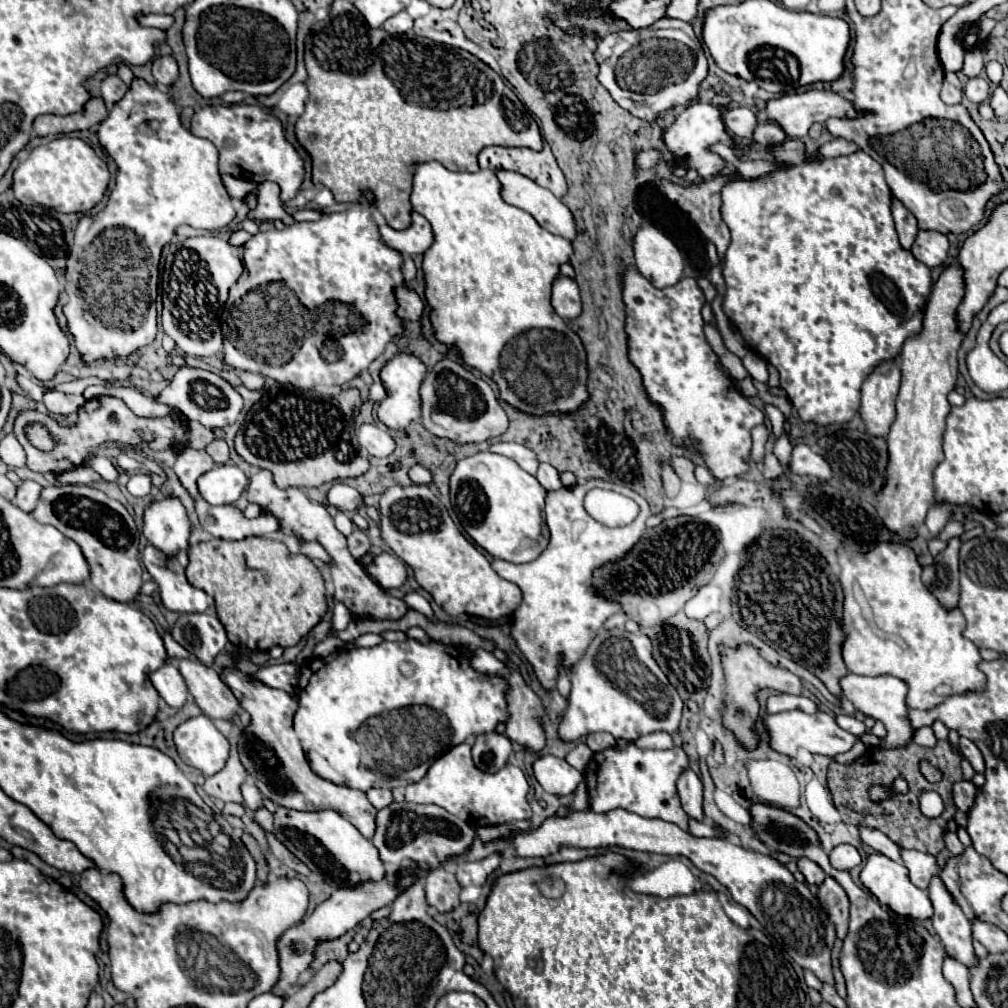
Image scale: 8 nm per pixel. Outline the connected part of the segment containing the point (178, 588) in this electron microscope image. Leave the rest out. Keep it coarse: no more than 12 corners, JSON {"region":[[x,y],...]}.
{"region":[[142,549],[166,609],[206,613],[210,595],[188,583],[184,567]]}

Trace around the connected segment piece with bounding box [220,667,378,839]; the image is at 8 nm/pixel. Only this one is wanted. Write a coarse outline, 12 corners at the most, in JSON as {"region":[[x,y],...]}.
{"region":[[220,679],[252,717],[238,743],[260,793],[298,811],[334,809],[366,839],[378,809],[366,793],[310,769],[292,731],[298,701]]}

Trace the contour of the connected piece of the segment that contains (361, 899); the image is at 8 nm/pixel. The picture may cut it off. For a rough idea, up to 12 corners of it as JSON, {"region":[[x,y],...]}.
{"region":[[426,865],[340,887],[278,943],[286,997],[322,939],[336,939],[424,879]]}

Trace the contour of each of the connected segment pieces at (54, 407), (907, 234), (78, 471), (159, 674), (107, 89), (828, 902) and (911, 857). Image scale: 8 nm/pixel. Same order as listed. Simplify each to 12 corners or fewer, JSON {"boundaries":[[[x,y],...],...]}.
{"boundaries":[[[44,391],[44,405],[50,413],[74,413],[84,405],[84,397]],[[896,197],[892,215],[902,247],[918,233],[916,217]],[[76,467],[56,475],[60,483],[106,483],[94,469]],[[162,665],[150,675],[158,695],[180,709],[188,689],[178,667]],[[118,75],[102,81],[106,107],[124,97],[126,85]],[[834,877],[818,889],[838,939],[844,939],[850,923],[850,901]],[[902,849],[910,881],[926,891],[930,877],[940,871],[932,855]]]}

